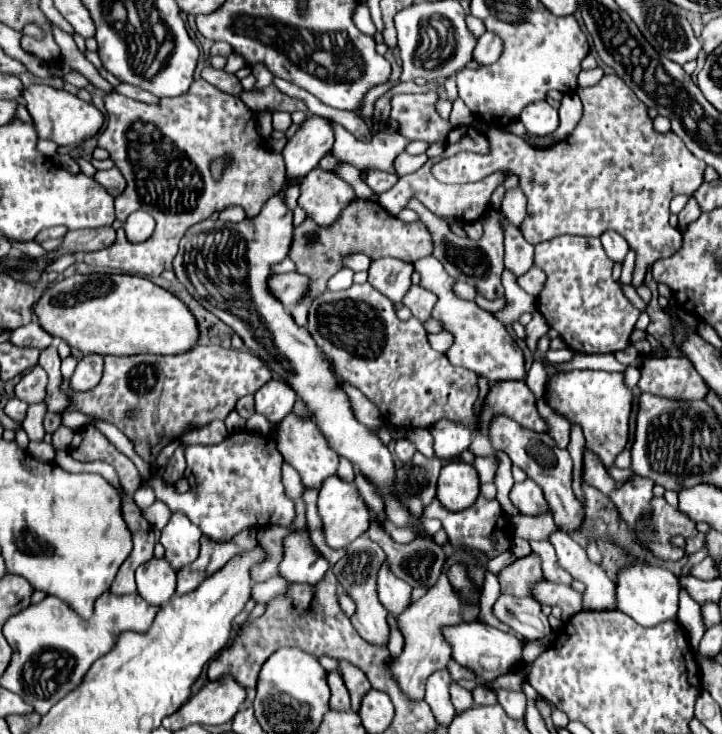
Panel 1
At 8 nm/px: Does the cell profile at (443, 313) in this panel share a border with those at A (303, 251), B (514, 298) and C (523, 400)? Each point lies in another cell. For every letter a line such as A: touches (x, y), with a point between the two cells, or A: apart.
A: touches (422, 257)
B: touches (499, 319)
C: touches (507, 379)

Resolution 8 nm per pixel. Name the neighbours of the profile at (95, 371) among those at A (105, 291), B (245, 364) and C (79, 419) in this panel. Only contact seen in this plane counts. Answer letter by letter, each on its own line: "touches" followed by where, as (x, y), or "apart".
A: touches (93, 353)
B: touches (91, 388)
C: apart

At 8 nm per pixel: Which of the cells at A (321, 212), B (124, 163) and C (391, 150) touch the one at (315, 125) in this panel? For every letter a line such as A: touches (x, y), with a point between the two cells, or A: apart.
A: touches (310, 171)
B: touches (284, 166)
C: touches (334, 138)

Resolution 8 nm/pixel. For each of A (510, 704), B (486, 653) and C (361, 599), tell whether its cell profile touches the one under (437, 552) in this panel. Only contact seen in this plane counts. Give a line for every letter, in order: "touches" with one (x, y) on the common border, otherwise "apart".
A: apart
B: apart
C: touches (377, 544)

